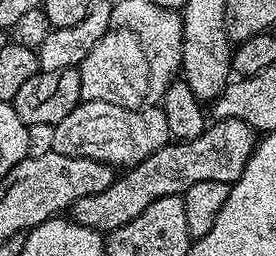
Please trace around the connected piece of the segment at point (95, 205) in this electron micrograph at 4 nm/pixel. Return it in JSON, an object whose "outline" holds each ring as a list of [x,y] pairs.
{"outline":[[[221,119],[212,122],[207,130],[201,133],[201,137],[186,141],[169,141],[161,149],[157,149],[157,153],[145,157],[145,161],[124,170],[115,179],[113,185],[109,185],[109,189],[104,189],[101,193],[93,193],[91,197],[81,197],[81,201],[77,201],[69,208],[69,217],[74,223],[80,223],[100,233],[121,229],[121,225],[129,225],[129,221],[133,221],[133,217],[141,217],[141,213],[145,213],[145,209],[149,209],[149,205],[153,205],[153,201],[161,201],[161,197],[182,195],[184,191],[188,191],[201,181],[221,181],[230,184],[237,182],[249,157],[255,151],[256,142],[255,128],[250,127],[245,121]]]}

